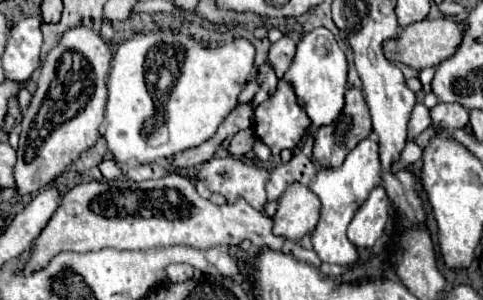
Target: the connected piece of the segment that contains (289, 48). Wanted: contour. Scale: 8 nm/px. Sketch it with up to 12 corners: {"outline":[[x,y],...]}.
{"outline":[[291,37],[271,45],[277,77],[283,77],[293,63],[297,43]]}

